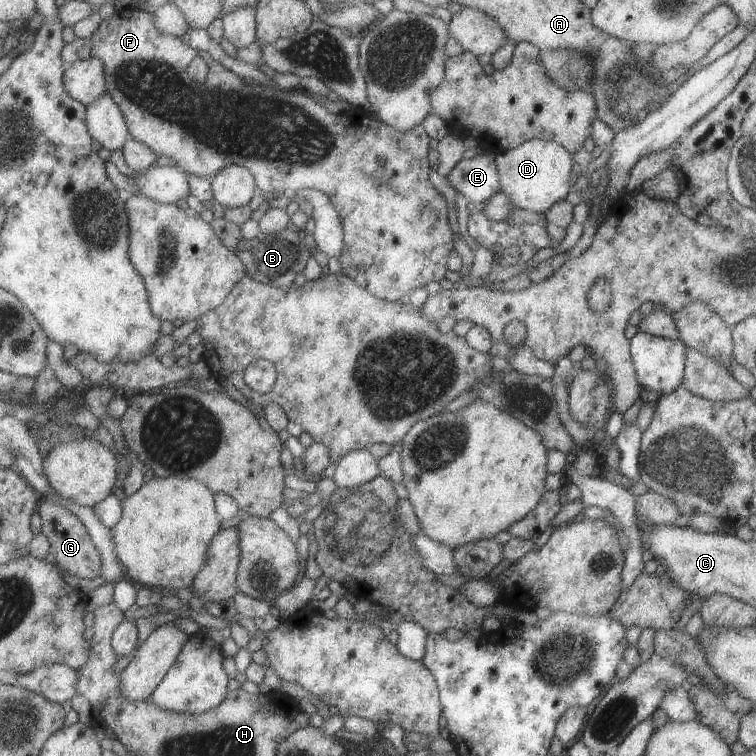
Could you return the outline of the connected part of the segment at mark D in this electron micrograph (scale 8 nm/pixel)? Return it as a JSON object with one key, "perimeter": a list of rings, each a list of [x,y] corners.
{"perimeter":[[[532,139],[512,150],[494,153],[498,167],[501,192],[504,193],[515,207],[545,213],[554,202],[564,199],[574,181],[572,166],[573,155],[562,145],[542,139]]]}

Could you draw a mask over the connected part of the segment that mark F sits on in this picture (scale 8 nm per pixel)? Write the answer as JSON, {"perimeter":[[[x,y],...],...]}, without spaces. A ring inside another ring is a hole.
{"perimeter":[[[137,5],[128,6],[125,9],[116,10],[108,19],[101,20],[100,26],[96,28],[96,32],[90,38],[92,42],[92,50],[90,50],[90,57],[100,58],[104,64],[104,78],[106,79],[106,92],[110,94],[112,100],[118,104],[120,112],[124,115],[128,125],[130,136],[134,140],[143,142],[156,154],[156,156],[169,156],[174,160],[175,164],[188,173],[189,175],[200,175],[209,179],[218,174],[220,170],[230,165],[238,165],[247,168],[255,176],[258,191],[262,192],[267,197],[283,194],[283,191],[298,190],[298,189],[316,189],[328,195],[332,201],[334,208],[340,215],[343,229],[344,229],[344,246],[342,246],[342,254],[339,256],[341,262],[341,272],[349,276],[358,286],[364,290],[368,290],[372,296],[380,298],[380,300],[400,301],[406,300],[408,292],[412,292],[414,288],[426,286],[428,282],[440,281],[444,279],[444,275],[448,272],[447,262],[448,254],[454,250],[454,238],[452,237],[452,228],[448,221],[448,204],[445,197],[436,190],[430,183],[428,174],[430,174],[431,167],[428,160],[428,142],[431,139],[426,132],[422,123],[418,124],[416,128],[412,128],[407,132],[400,132],[396,128],[380,122],[376,118],[372,118],[368,112],[350,108],[350,112],[342,112],[342,114],[333,114],[328,111],[323,104],[320,104],[312,98],[312,95],[304,90],[298,88],[274,90],[274,88],[264,87],[258,84],[246,84],[243,78],[240,78],[235,72],[224,68],[220,62],[216,62],[208,52],[198,52],[195,48],[186,44],[182,38],[177,36],[164,36],[156,24],[154,18],[148,8],[137,7]],[[201,56],[206,61],[209,68],[207,80],[204,83],[195,82],[188,77],[186,68],[188,64],[196,58]],[[432,206],[438,212],[438,224],[424,236],[424,240],[418,244],[418,214],[426,208]]]}

